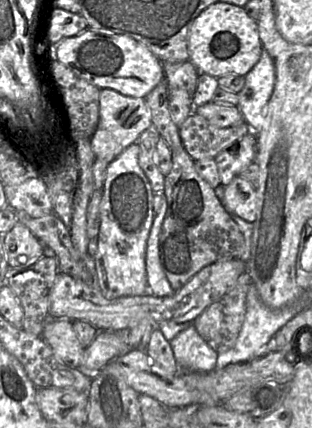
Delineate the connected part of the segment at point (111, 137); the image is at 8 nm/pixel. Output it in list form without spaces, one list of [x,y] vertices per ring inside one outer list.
[[[100,89],[99,122],[93,133],[90,144],[96,158],[107,161],[115,160],[128,146],[152,125],[151,113],[145,98],[124,96],[112,89]]]

